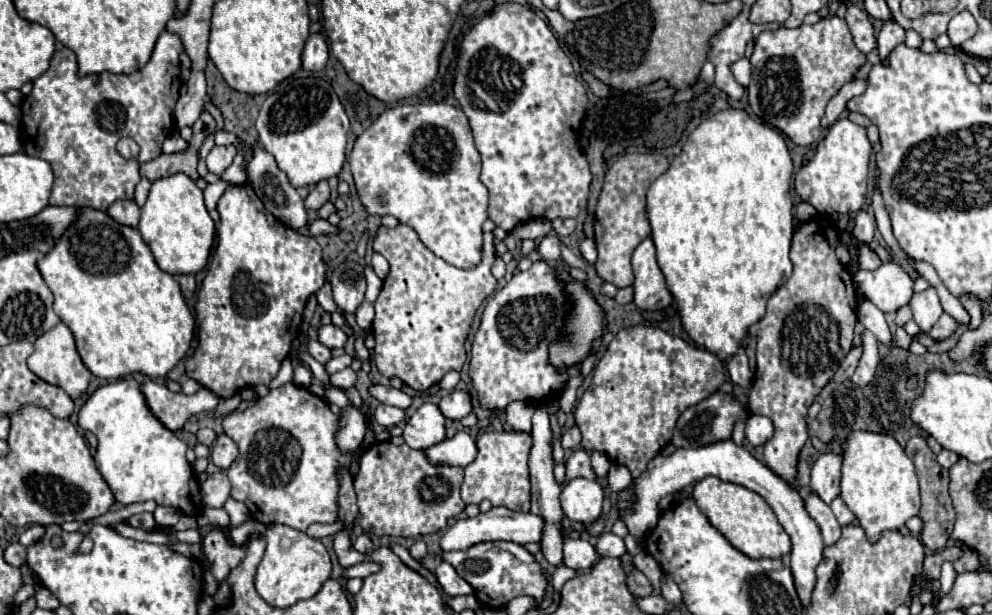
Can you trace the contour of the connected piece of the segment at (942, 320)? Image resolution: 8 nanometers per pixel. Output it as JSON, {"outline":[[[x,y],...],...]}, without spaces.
{"outline":[[[943,313],[943,315],[939,317],[939,321],[933,325],[933,329],[931,329],[929,333],[921,333],[921,335],[933,337],[935,341],[945,341],[945,339],[949,339],[949,337],[957,331],[957,327],[959,327],[957,319],[953,319],[951,315]]]}

